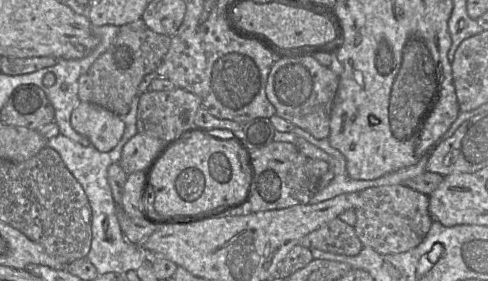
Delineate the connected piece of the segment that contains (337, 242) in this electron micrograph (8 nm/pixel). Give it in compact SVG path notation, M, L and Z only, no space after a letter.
M339 217L306 235L299 244L308 249L347 256L358 255L363 248L355 228Z

